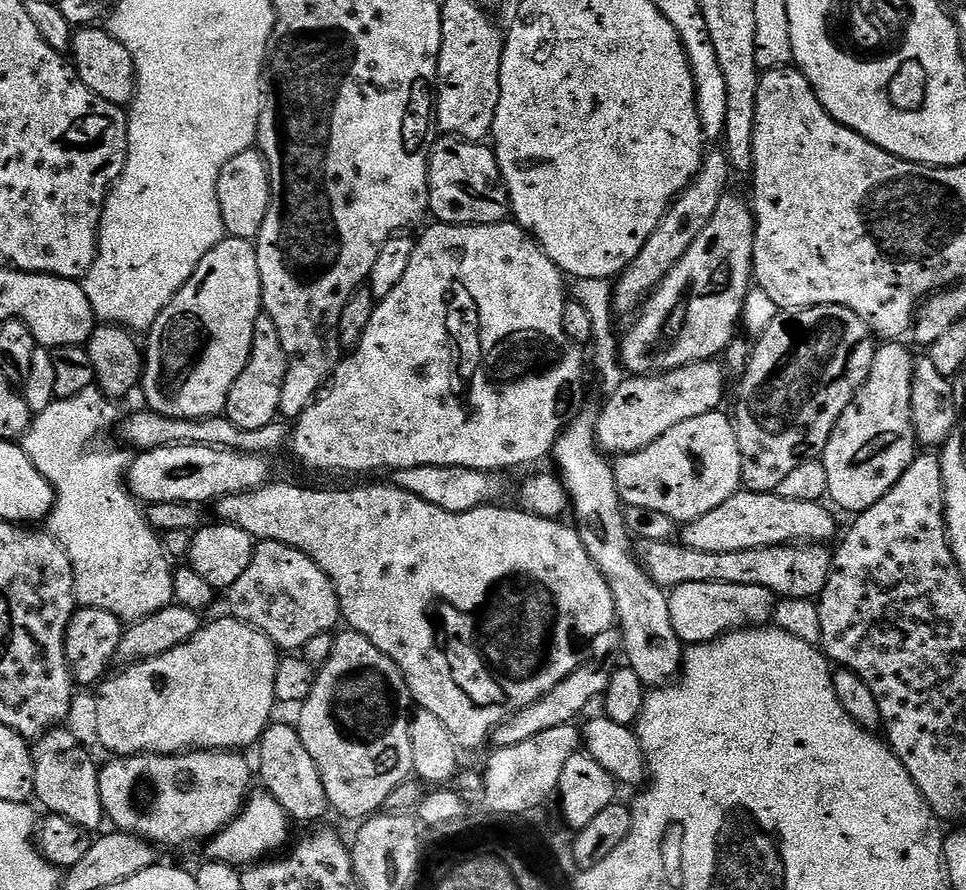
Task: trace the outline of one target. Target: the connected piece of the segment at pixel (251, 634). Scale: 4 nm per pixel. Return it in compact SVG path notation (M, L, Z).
M225 618L216 620L213 624L205 623L201 627L200 633L194 638L190 638L182 646L162 654L158 658L144 660L140 664L127 665L115 676L109 675L95 689L96 692L96 736L100 739L100 744L106 751L112 752L113 757L118 756L141 756L142 754L158 754L159 756L174 756L182 752L193 750L245 750L259 741L260 735L268 729L270 721L273 719L272 707L277 707L278 701L274 694L274 674L278 674L278 662L281 653L276 645L266 638L257 628L251 628L248 624L243 624L241 620Z

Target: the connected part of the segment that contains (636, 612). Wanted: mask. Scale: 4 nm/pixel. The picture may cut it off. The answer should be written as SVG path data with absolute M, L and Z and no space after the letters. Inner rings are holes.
M593 411L584 412L581 416L567 421L564 431L556 439L554 461L556 460L557 466L560 467L558 469L560 481L564 483L564 489L568 491L571 515L576 515L574 527L580 533L582 546L586 546L586 554L590 554L594 566L598 566L602 578L606 578L610 586L610 594L614 598L616 607L618 627L624 636L623 655L626 657L627 667L632 668L634 674L638 674L638 678L646 686L664 686L681 675L685 645L680 643L678 634L674 630L674 622L670 622L668 592L659 588L648 577L634 551L634 537L624 521L625 505L620 499L613 465L609 457L600 451L600 443L596 440L596 418L597 413Z

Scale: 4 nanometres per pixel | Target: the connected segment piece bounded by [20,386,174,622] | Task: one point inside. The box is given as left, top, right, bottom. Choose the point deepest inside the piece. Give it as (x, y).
(119, 564)

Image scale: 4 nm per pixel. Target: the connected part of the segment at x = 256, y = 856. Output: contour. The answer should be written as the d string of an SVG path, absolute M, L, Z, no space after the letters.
M253 791L245 800L244 807L236 813L234 819L221 832L207 841L208 854L206 856L208 860L217 860L223 864L237 866L251 866L279 853L289 843L290 821L286 810L282 810L282 806L278 806L275 798L269 796L267 792L256 791Z

